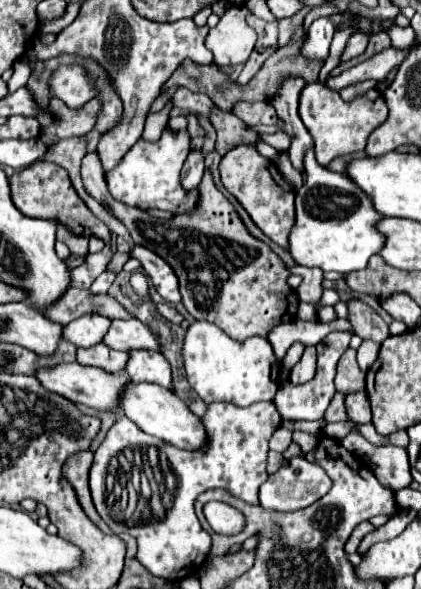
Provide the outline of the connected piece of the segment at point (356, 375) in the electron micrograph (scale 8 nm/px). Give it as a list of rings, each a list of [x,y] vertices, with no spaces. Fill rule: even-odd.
[[[348,349],[338,361],[338,371],[334,379],[336,391],[340,391],[342,395],[364,391],[364,377],[366,377],[364,371],[360,371],[356,363],[356,351]]]

